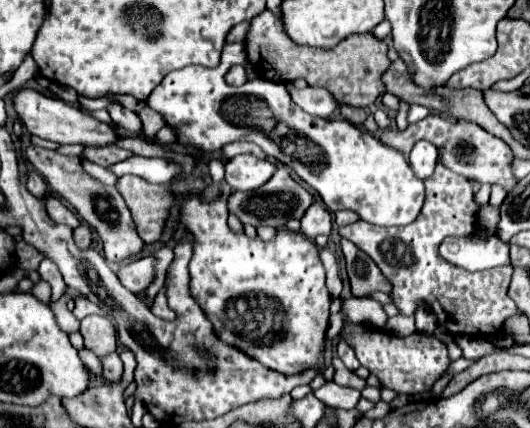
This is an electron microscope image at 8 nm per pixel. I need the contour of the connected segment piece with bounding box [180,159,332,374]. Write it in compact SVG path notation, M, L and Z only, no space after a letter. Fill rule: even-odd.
M212 159L207 166L214 184L222 184L222 198L206 204L198 200L200 190L194 190L186 194L180 204L180 220L184 220L188 230L192 230L196 236L194 256L190 262L190 290L194 292L196 302L204 310L206 318L214 324L214 332L220 340L240 348L244 354L258 360L260 364L282 374L296 374L316 364L320 366L332 298L326 288L326 272L320 260L318 246L304 238L304 234L290 232L286 228L278 230L276 238L272 238L270 242L248 238L246 234L234 234L226 224L226 198L232 190L224 182L225 163L222 159Z

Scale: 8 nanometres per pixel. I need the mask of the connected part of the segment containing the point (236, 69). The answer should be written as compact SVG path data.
M232 66L224 78L230 86L242 86L244 82L248 82L248 72L244 66Z

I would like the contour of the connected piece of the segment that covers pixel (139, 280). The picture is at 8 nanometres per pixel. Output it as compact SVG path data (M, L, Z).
M150 254L146 258L122 266L118 278L130 292L138 294L148 290L148 286L154 282L154 274L156 274L156 258Z

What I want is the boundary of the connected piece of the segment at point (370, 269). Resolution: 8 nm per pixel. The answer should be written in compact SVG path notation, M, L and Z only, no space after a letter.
M346 238L342 240L342 252L346 258L346 270L354 296L366 296L372 290L380 290L386 294L390 292L390 282L384 278L372 258L368 258L368 254L364 254Z

